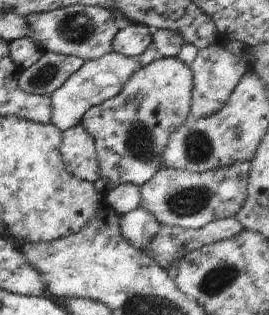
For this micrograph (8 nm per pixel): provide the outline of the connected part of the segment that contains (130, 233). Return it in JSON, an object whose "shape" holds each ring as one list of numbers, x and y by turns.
{"shape":[[135,208,121,215,119,228,123,238,127,238,135,248,147,252,147,246,153,240,153,236,159,232,160,224,143,208]]}

